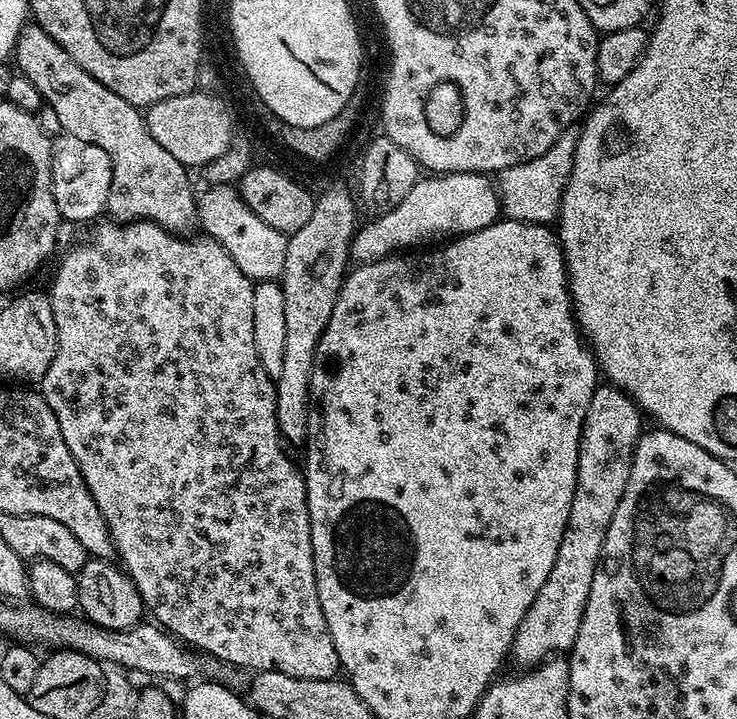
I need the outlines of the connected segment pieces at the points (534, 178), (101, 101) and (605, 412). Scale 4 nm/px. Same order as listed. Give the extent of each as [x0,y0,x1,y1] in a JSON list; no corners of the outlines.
[[499,127,579,225],[14,22,198,234],[510,382,642,670]]

